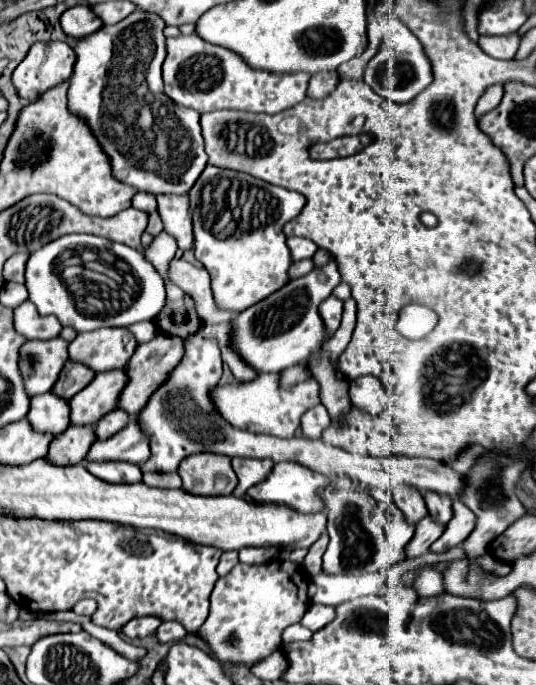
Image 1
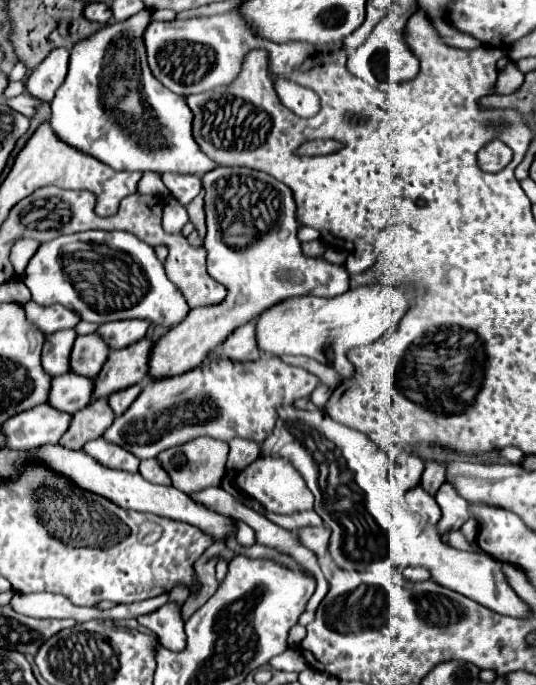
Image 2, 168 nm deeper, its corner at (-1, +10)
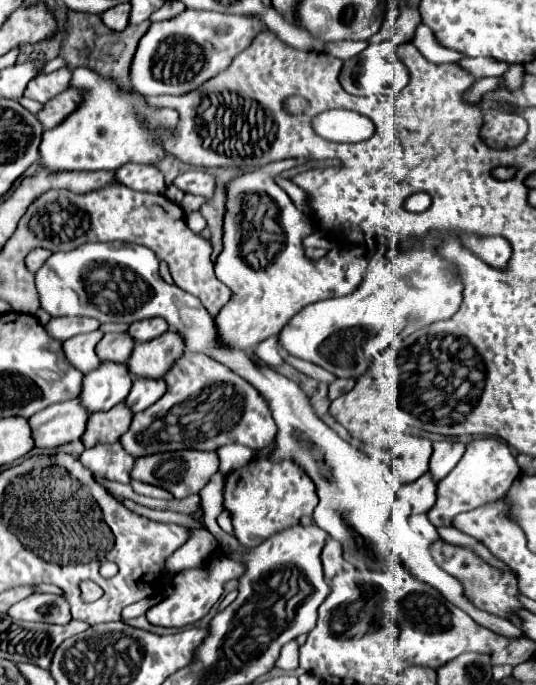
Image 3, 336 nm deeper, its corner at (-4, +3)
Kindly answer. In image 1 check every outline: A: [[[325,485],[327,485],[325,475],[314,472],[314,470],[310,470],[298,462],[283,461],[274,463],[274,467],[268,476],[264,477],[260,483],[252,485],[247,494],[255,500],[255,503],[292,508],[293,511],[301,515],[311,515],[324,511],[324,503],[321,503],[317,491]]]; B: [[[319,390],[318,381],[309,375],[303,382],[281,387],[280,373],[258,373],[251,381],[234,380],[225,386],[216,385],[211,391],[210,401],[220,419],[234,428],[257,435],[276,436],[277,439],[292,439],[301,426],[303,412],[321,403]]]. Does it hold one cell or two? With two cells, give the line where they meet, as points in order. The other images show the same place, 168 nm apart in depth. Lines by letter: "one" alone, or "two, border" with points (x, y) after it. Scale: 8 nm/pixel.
A: one
B: one

